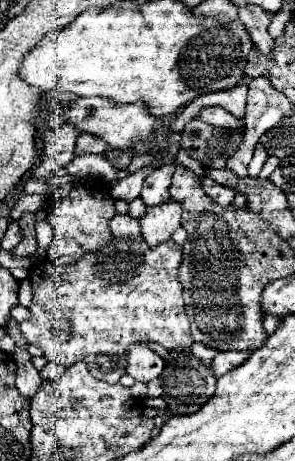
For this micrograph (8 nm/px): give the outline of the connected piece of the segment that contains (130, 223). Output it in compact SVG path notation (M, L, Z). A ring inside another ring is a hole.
M115 215L109 223L109 229L113 233L113 237L117 239L125 239L125 237L131 237L131 239L137 239L141 235L139 231L139 221L133 219L131 215Z

